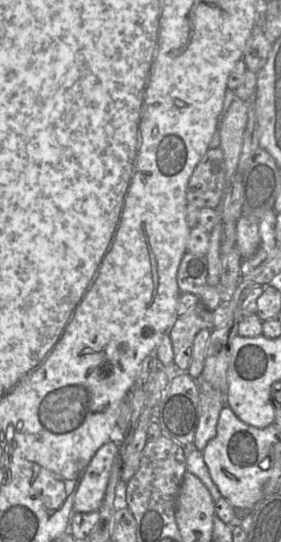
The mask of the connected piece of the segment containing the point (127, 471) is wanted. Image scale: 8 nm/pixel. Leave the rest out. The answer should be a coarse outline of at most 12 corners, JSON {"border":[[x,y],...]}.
{"border":[[152,408],[139,416],[133,438],[123,454],[120,474],[128,483],[139,468],[147,443]]}

